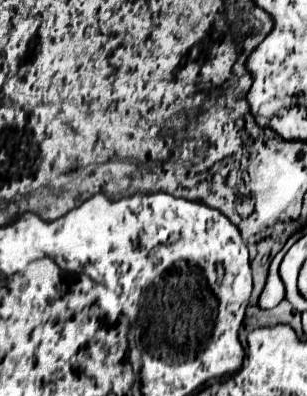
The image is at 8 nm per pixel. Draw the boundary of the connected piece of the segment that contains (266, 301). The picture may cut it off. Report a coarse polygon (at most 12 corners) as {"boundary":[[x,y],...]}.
{"boundary":[[291,239],[271,261],[269,279],[259,297],[261,309],[273,309],[285,297],[279,275]]}

